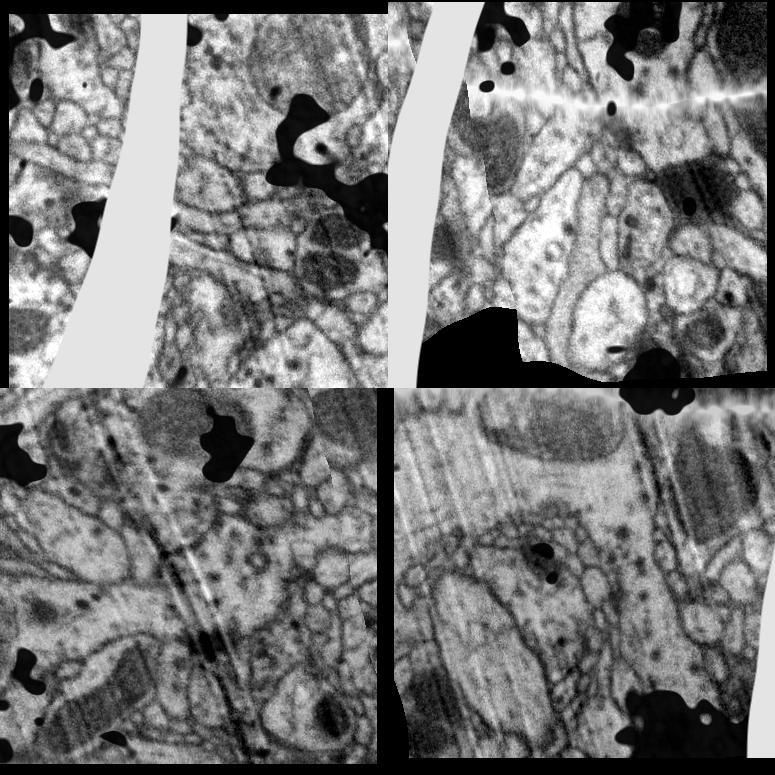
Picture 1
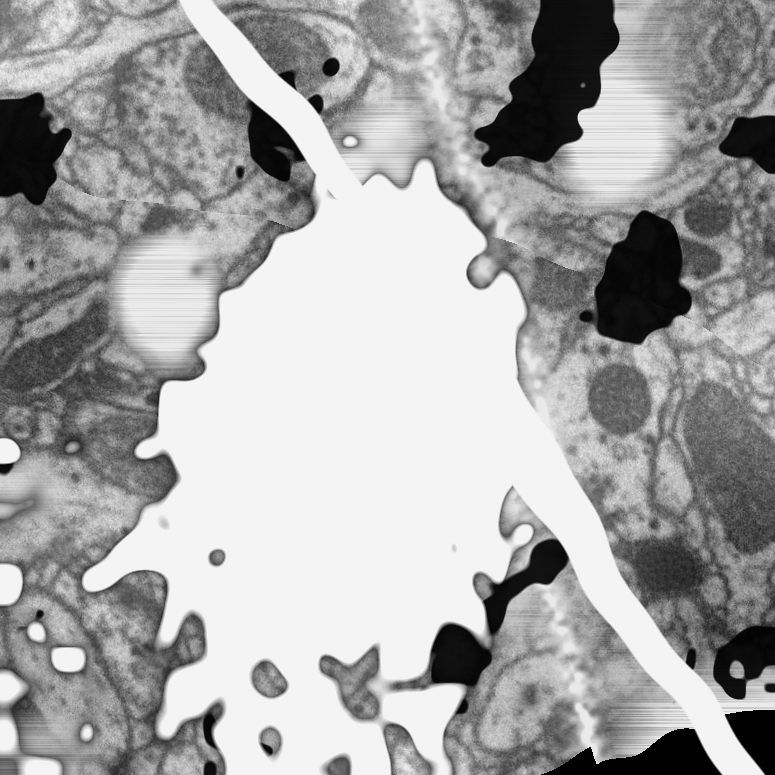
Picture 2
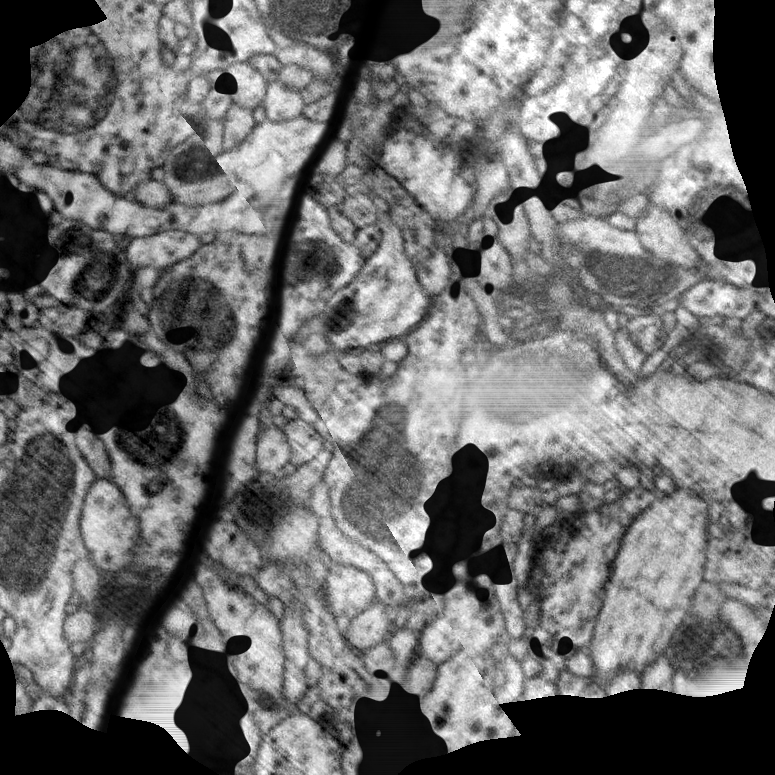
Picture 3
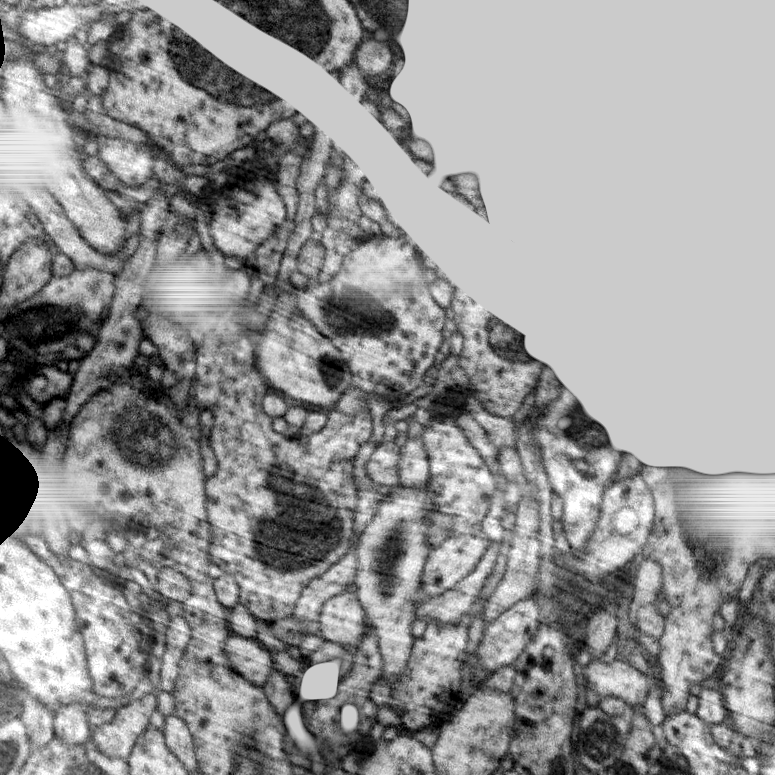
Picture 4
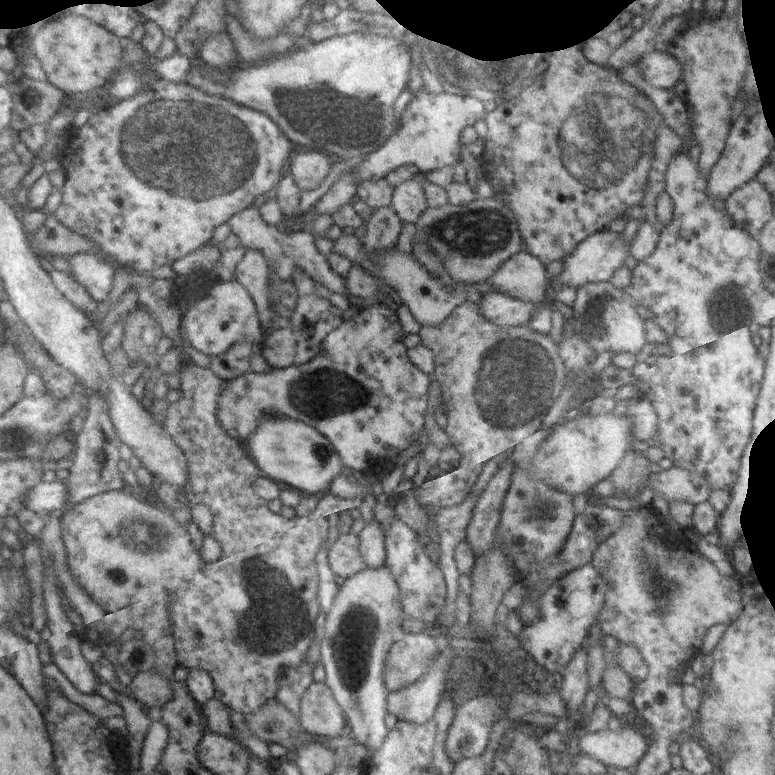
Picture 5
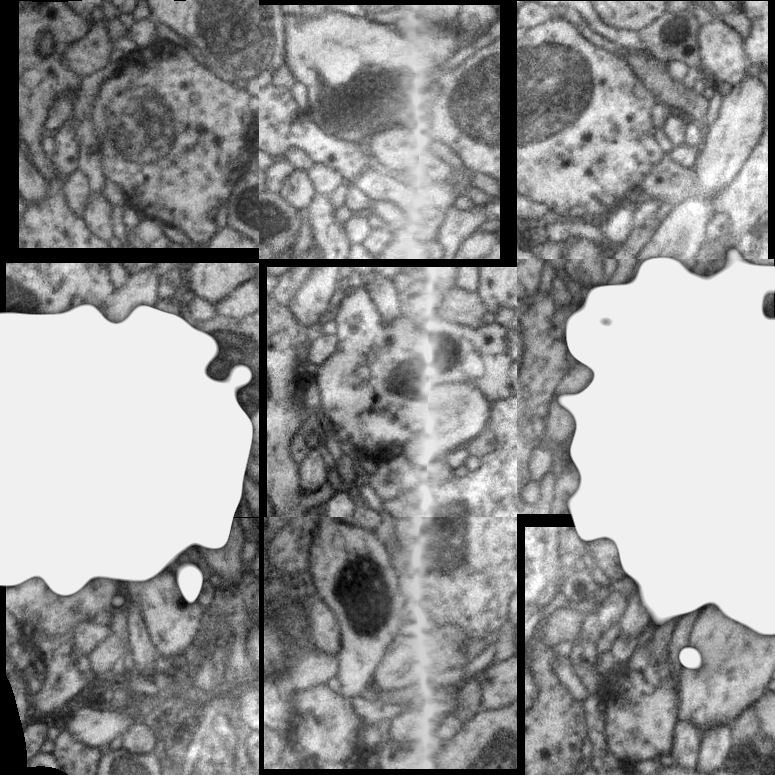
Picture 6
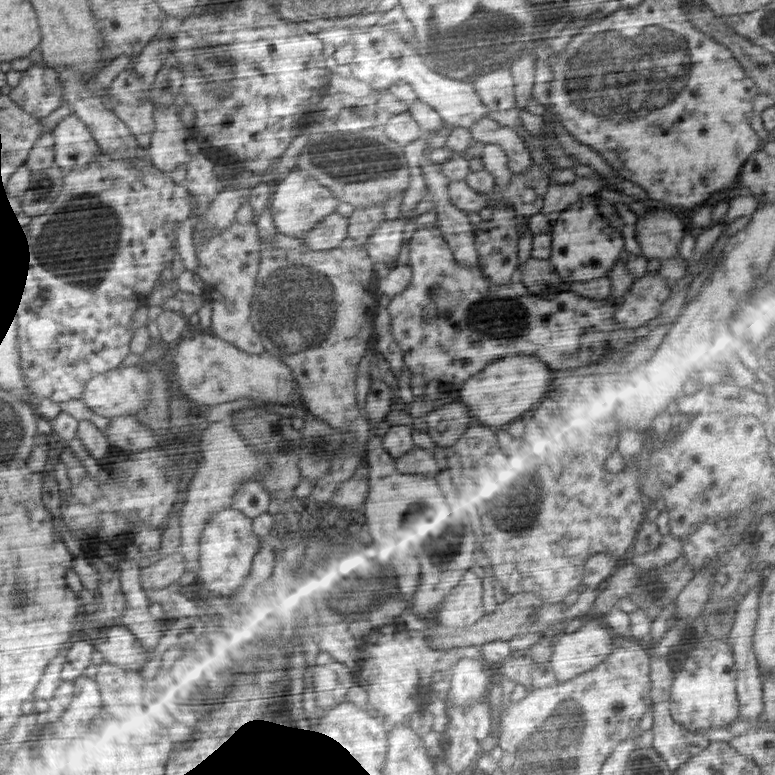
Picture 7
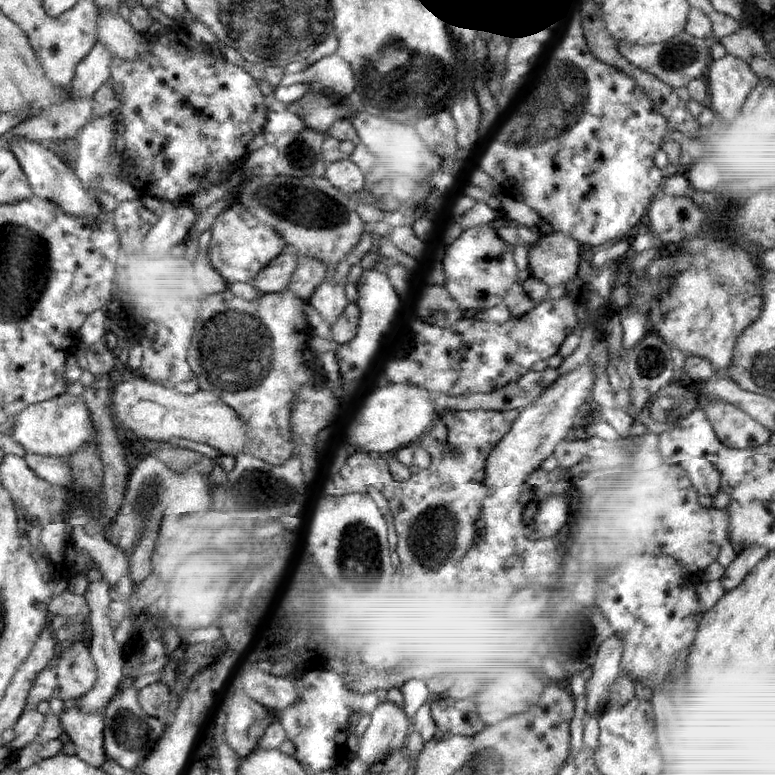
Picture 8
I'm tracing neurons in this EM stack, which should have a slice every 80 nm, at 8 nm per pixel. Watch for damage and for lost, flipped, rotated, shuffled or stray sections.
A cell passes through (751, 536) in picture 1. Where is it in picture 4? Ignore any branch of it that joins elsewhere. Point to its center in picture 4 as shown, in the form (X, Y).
(342, 622)

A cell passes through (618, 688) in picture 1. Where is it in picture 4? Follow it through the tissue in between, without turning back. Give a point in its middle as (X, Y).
(176, 735)

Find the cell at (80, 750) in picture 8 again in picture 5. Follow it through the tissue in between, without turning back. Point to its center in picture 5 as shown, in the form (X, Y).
(660, 594)

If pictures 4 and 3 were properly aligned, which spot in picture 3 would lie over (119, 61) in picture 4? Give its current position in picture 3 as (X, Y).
(550, 13)

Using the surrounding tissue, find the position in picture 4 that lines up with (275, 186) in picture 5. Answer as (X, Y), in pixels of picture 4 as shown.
(342, 65)

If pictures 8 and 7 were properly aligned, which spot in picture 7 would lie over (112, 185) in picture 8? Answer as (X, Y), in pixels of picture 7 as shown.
(182, 152)

